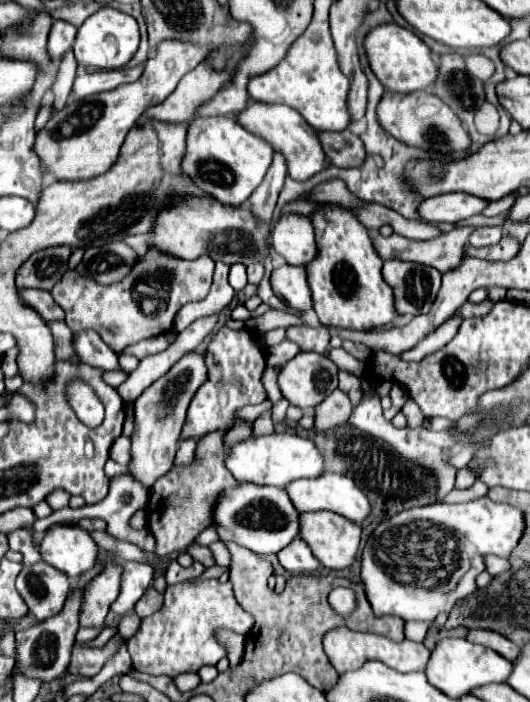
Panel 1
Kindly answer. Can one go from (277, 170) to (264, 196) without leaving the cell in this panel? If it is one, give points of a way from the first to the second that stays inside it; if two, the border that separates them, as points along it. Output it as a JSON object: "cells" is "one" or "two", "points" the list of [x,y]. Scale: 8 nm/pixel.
{"cells":"one","points":[[269,176]]}

